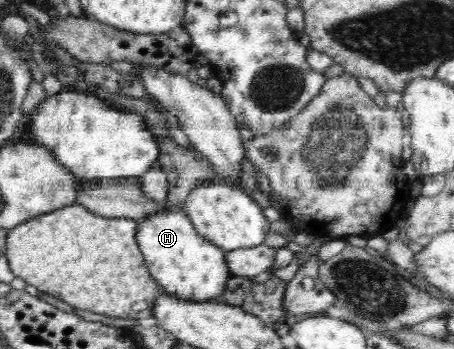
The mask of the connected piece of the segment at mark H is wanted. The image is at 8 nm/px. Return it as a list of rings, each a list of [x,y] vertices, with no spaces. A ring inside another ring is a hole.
[[[172,208],[146,215],[137,221],[139,229],[136,231],[136,242],[145,258],[145,265],[149,274],[162,287],[162,291],[175,298],[189,302],[209,302],[221,299],[225,291],[225,283],[233,276],[225,261],[226,250],[217,247],[197,233],[193,222],[183,210],[176,211]]]

